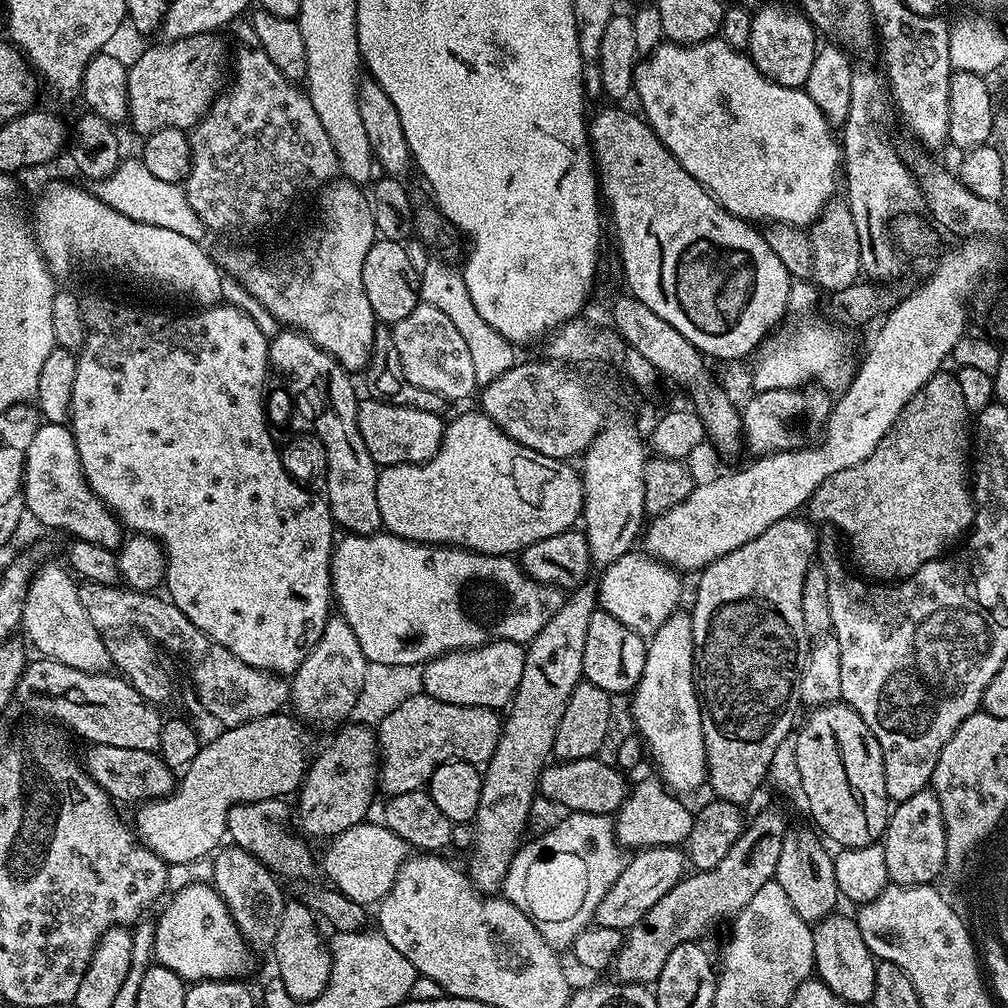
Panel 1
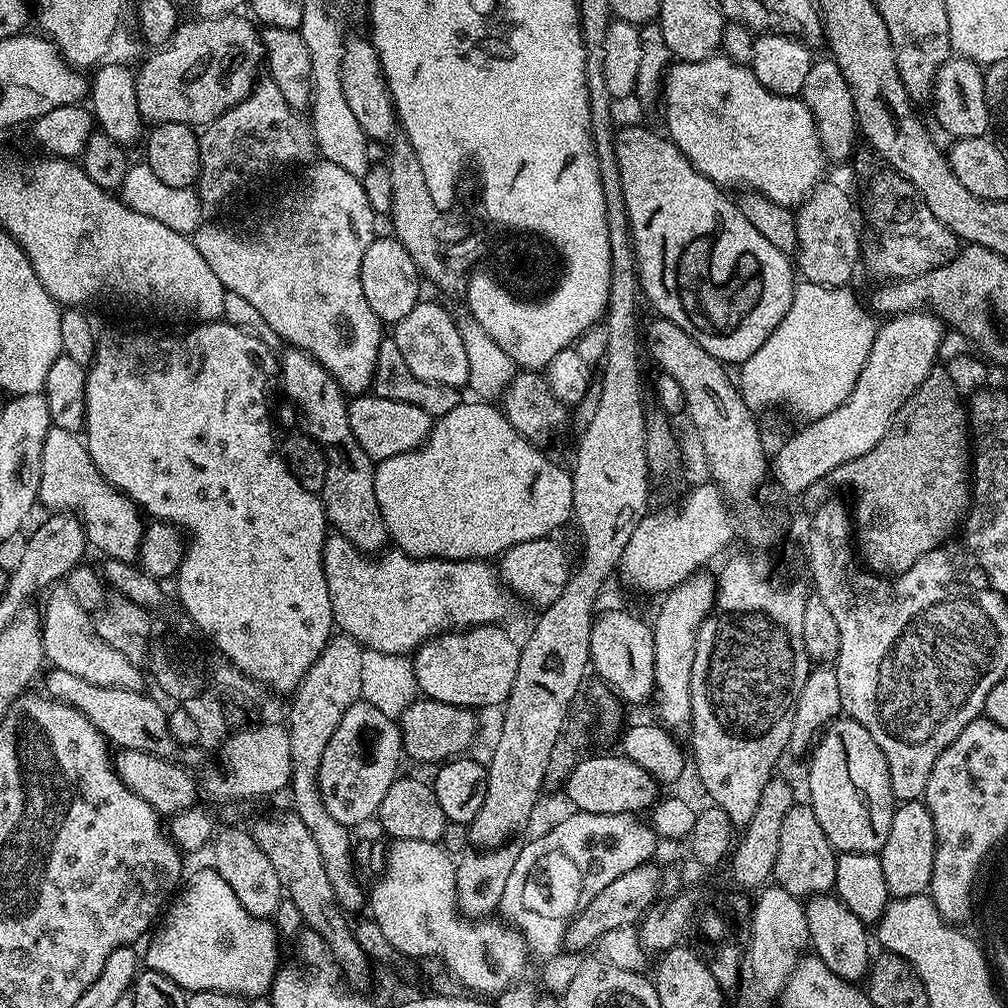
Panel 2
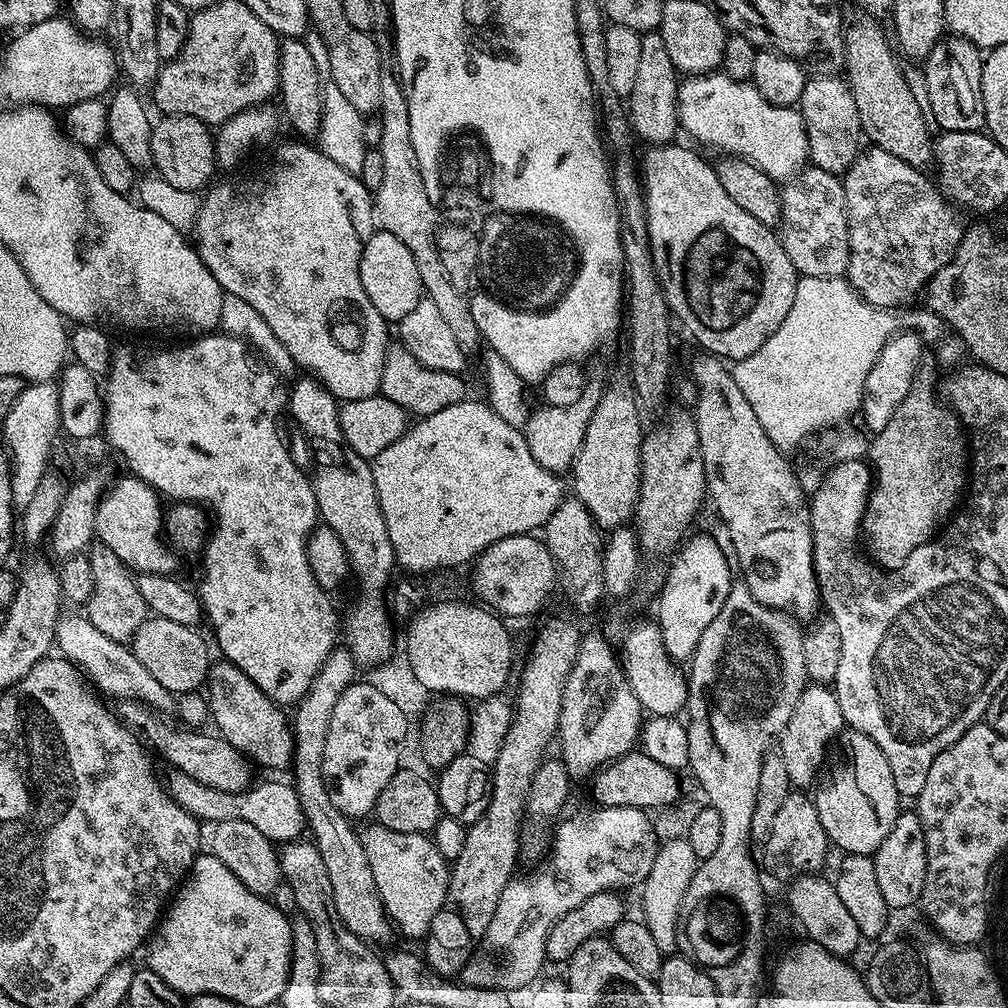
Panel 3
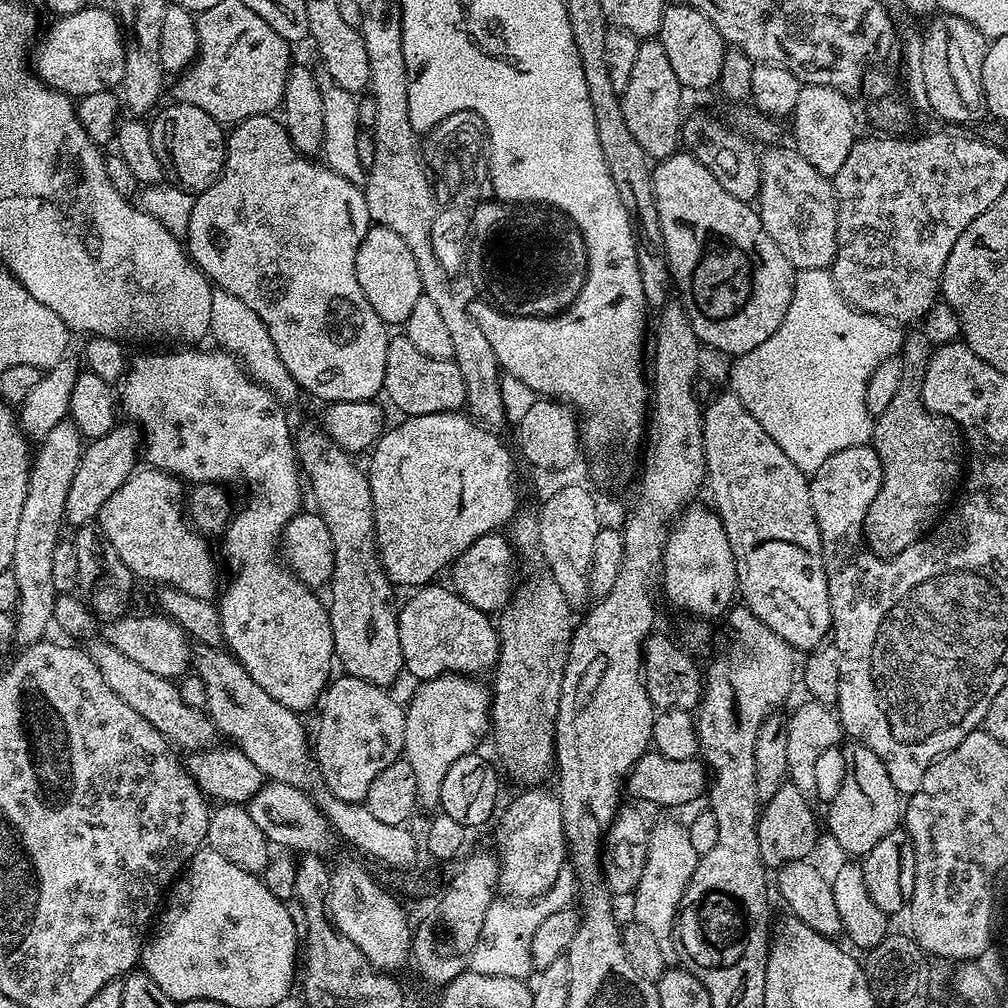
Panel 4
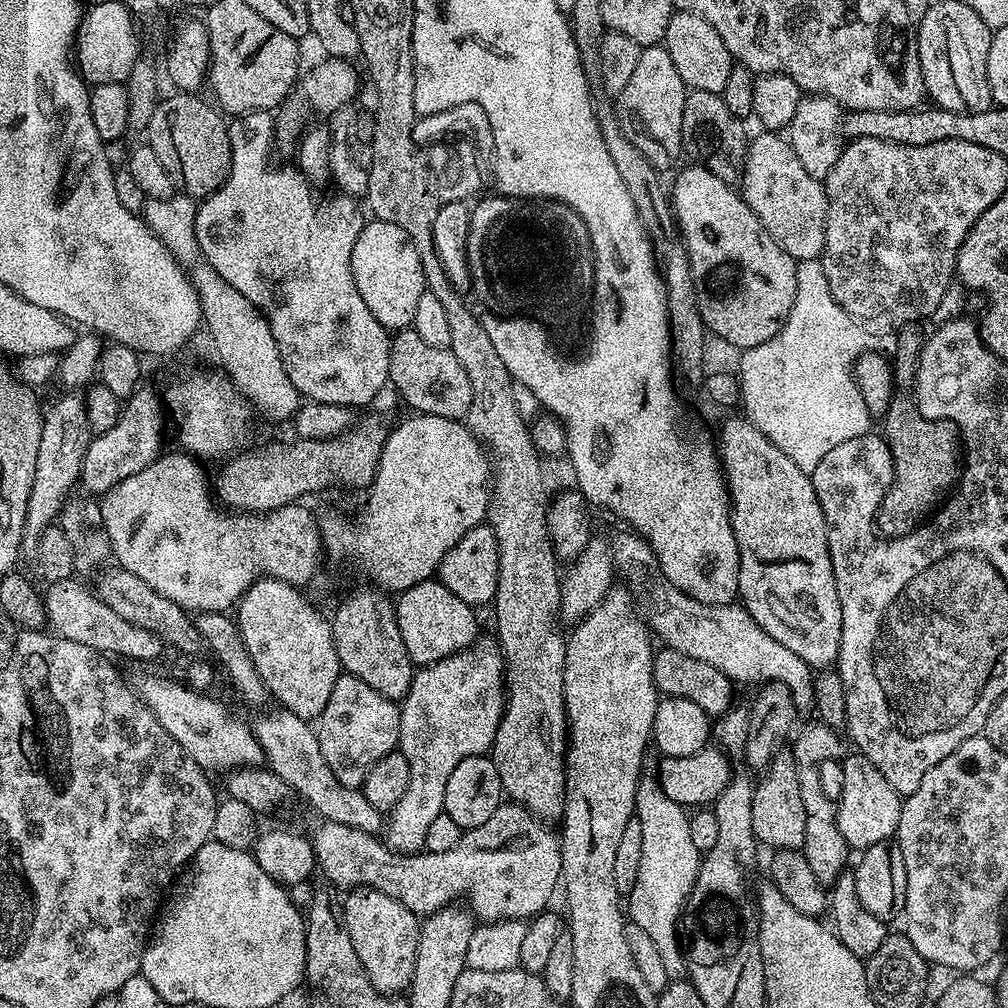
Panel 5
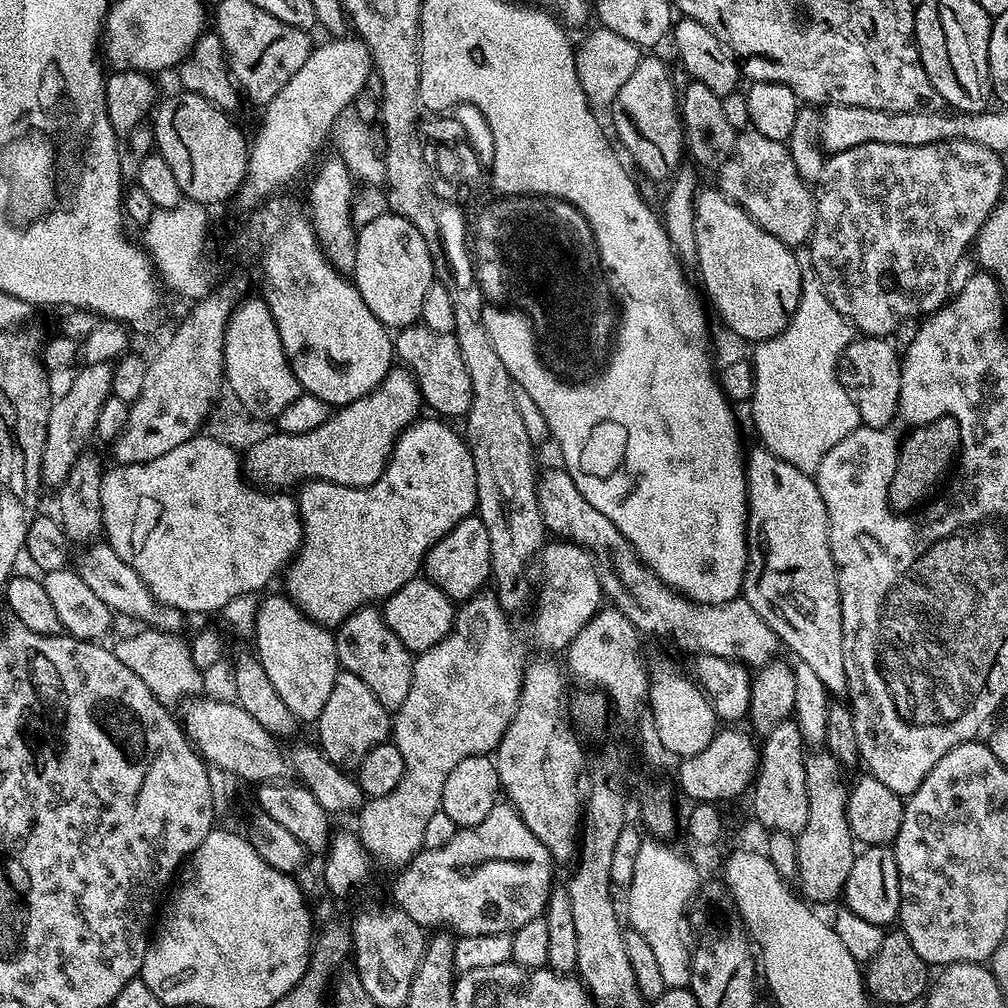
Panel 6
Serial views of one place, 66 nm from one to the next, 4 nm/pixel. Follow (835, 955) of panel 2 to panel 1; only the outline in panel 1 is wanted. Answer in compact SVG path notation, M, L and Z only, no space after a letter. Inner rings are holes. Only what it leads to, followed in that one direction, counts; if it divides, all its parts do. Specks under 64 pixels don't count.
M851 915L827 916L812 929L814 938L815 975L838 998L850 1002L853 1006L871 1005L874 994L874 974L878 963L872 951L862 942L862 930L858 930Z

